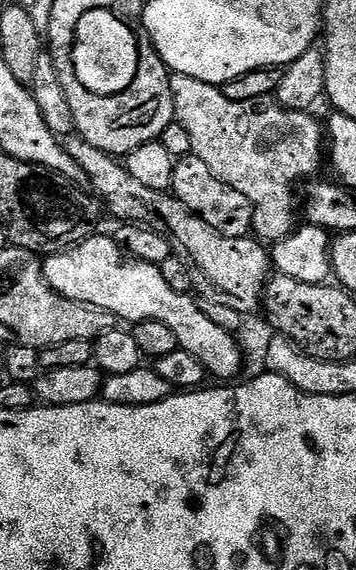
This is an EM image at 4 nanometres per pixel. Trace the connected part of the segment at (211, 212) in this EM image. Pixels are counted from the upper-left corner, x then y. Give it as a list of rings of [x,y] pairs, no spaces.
[[[194,153],[176,158],[170,194],[175,195],[177,201],[181,201],[181,205],[197,213],[197,217],[213,225],[213,229],[217,229],[217,233],[225,237],[245,239],[252,234],[255,207],[249,201],[249,197],[245,197],[245,193],[237,193],[233,185],[225,185],[225,181],[216,177],[213,169],[209,169],[209,165],[205,165],[205,161],[201,161],[201,157]]]

